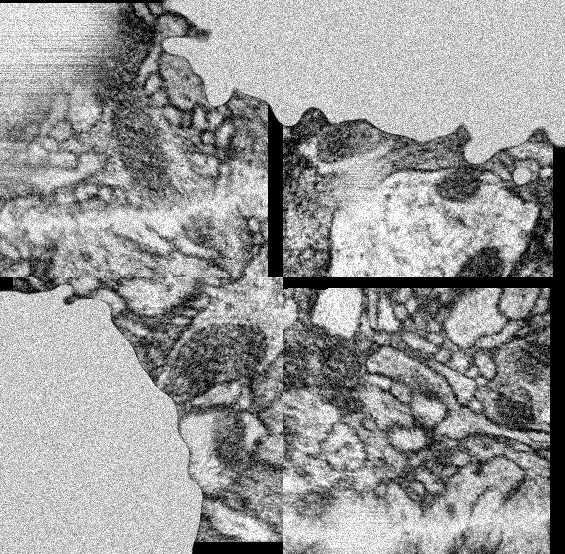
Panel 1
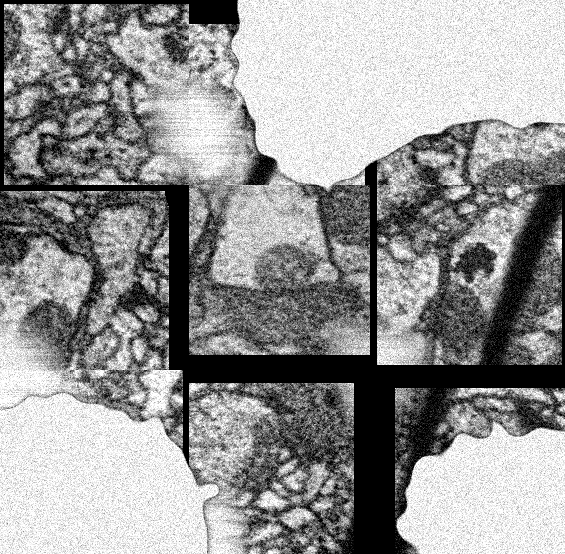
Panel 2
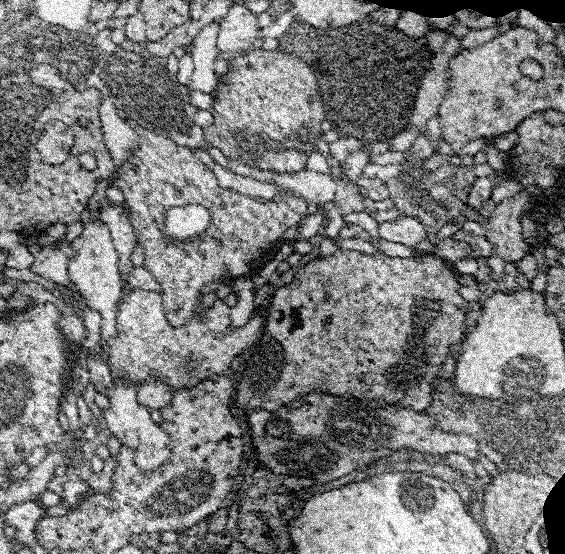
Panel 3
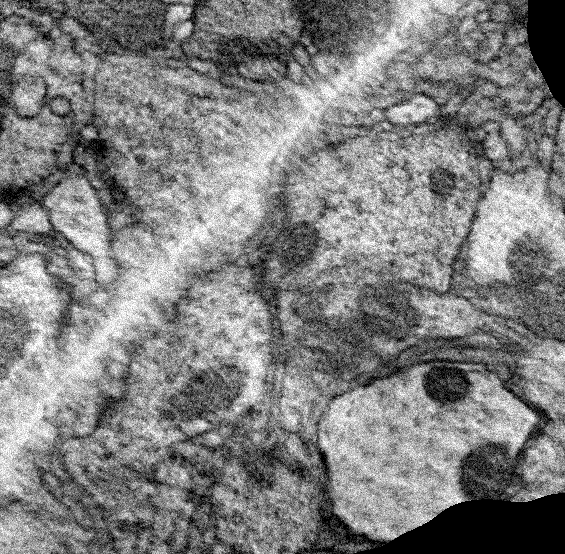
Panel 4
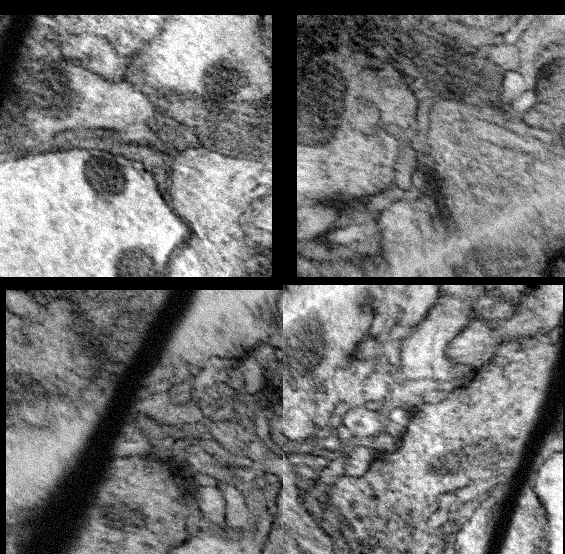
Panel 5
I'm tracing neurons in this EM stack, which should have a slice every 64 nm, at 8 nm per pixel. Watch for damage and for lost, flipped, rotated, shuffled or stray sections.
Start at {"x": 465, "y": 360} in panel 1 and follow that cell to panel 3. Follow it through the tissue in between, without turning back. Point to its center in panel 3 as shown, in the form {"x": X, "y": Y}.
{"x": 151, "y": 94}

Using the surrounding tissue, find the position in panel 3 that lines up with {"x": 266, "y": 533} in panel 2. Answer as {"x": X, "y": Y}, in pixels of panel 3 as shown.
{"x": 317, "y": 198}

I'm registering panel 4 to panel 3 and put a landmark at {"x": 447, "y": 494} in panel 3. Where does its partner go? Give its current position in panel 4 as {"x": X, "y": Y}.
{"x": 480, "y": 376}

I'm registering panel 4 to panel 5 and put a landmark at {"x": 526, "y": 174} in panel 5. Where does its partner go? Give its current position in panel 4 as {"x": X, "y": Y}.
{"x": 185, "y": 115}

